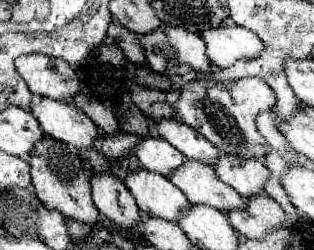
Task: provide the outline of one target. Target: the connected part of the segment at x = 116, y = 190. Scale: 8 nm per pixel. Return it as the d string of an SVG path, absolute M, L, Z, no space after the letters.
M99 172L89 178L91 198L97 210L113 220L119 228L133 228L141 218L141 210L133 202L133 196L125 184L111 172Z

